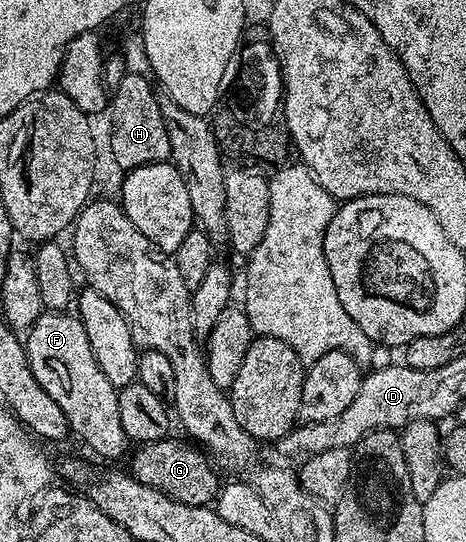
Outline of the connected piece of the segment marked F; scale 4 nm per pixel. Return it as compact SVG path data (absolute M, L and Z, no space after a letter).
M45 311L27 330L24 353L28 356L28 366L42 391L62 407L73 434L77 433L100 457L120 457L129 452L130 442L118 419L117 386L102 375L86 327L79 316L70 314Z

